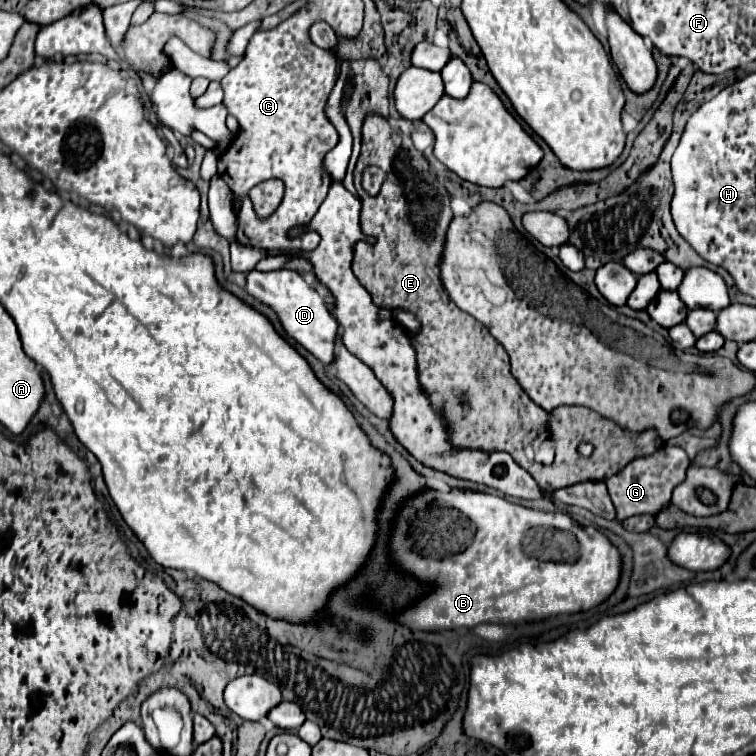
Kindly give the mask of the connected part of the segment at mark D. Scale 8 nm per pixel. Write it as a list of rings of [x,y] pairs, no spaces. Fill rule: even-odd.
[[[278,269],[270,273],[250,271],[246,279],[246,289],[252,297],[270,305],[278,313],[286,333],[294,337],[300,345],[304,345],[316,359],[326,365],[334,363],[334,339],[338,333],[338,321],[330,315],[330,311],[326,311],[324,299],[306,285],[302,275],[288,269]]]

